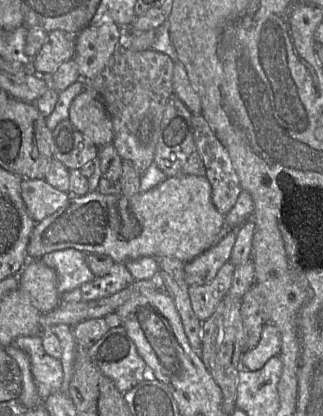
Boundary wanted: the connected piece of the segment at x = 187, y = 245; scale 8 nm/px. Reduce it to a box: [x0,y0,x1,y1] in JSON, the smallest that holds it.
[27,175,225,354]

